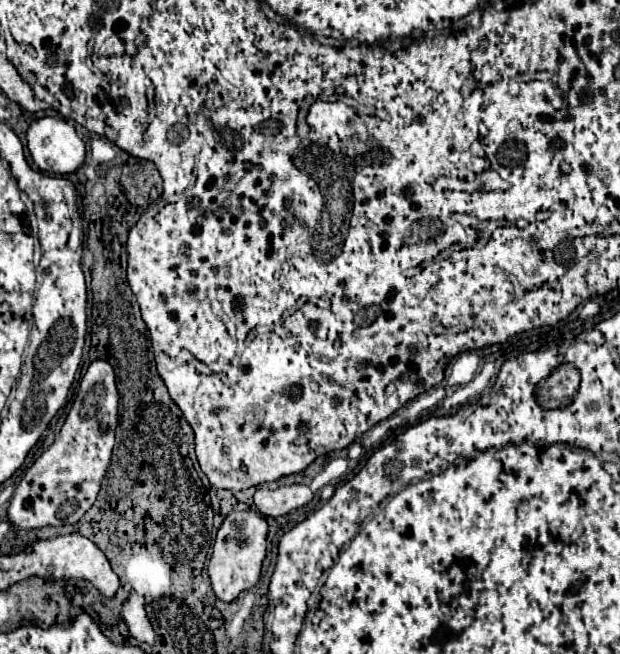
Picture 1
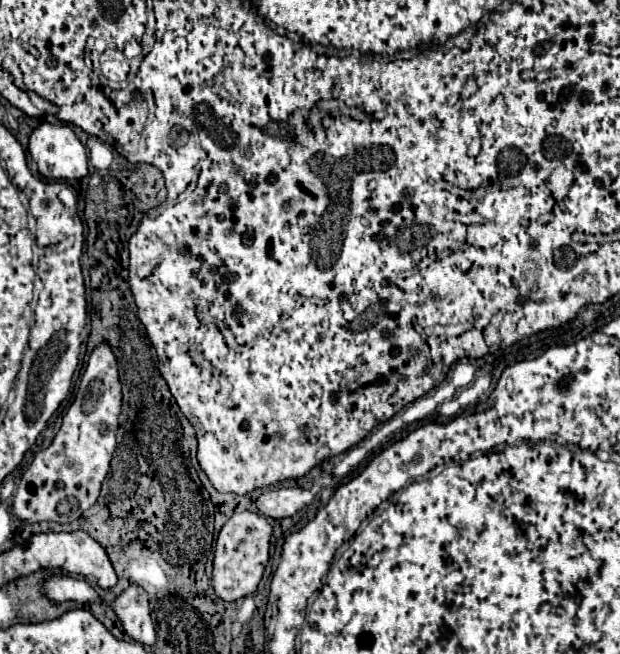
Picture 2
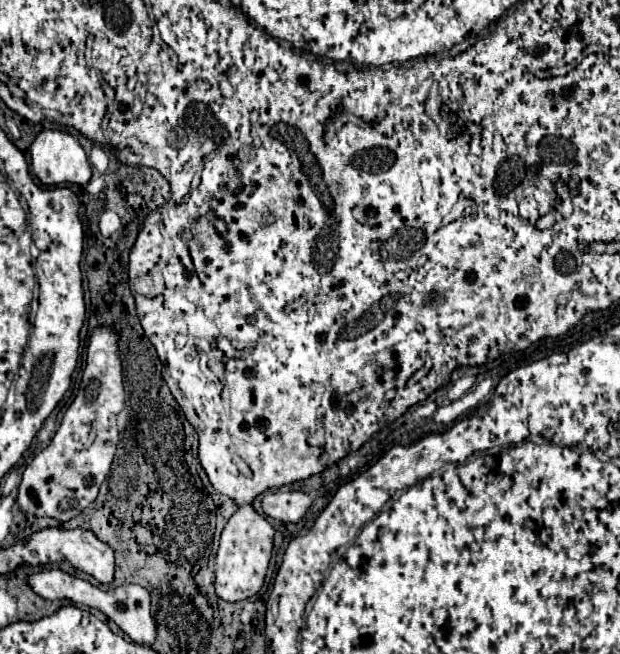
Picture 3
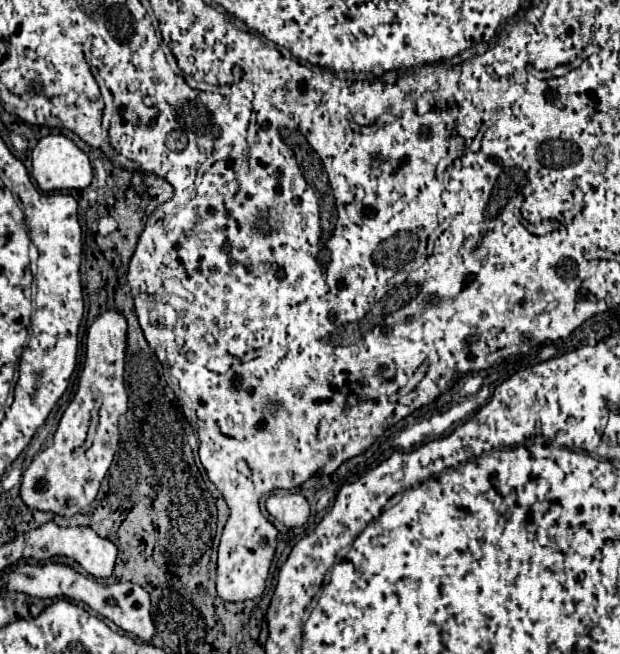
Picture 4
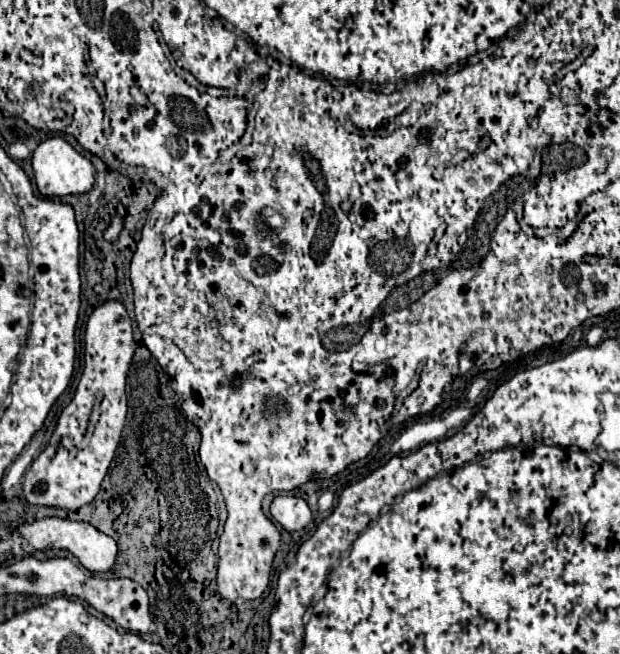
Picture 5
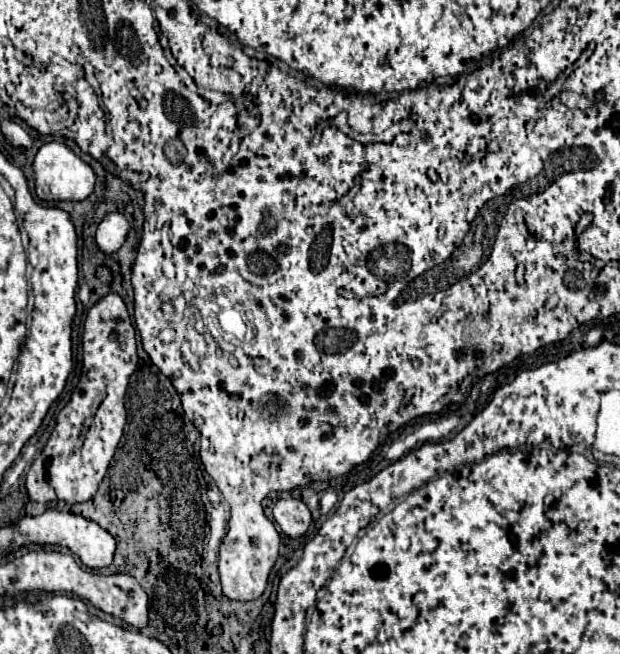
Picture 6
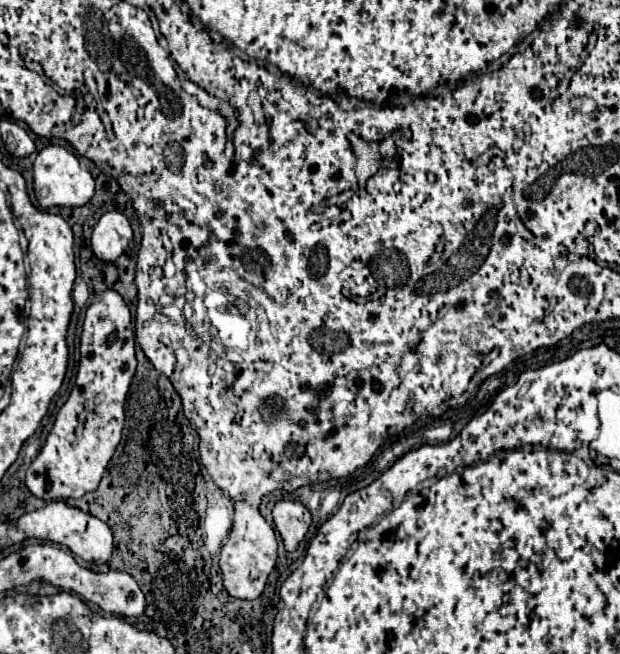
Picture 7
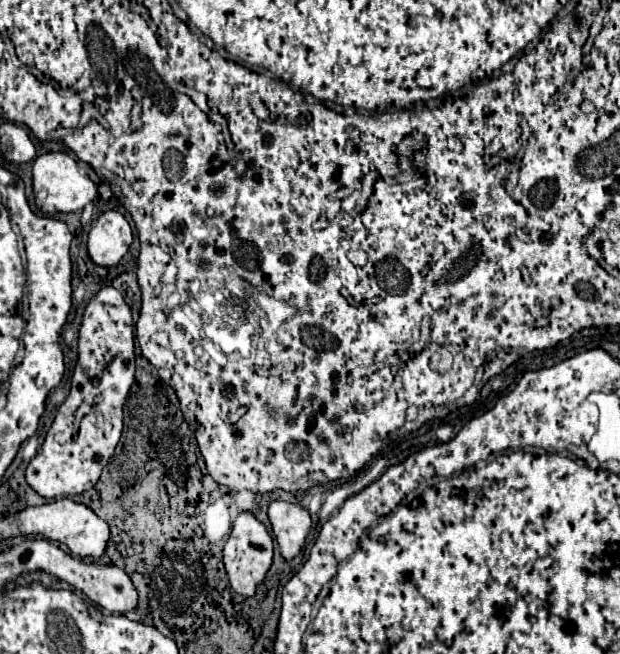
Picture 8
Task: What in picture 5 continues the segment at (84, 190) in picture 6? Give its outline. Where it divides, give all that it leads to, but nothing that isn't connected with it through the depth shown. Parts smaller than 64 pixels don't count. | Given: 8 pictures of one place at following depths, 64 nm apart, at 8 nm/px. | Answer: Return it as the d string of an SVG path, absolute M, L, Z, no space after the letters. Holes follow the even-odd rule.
M48 138L38 144L38 148L32 154L32 168L36 186L42 196L68 196L68 194L82 194L90 192L94 186L94 166L88 158L84 158L74 146L70 146L64 138Z

